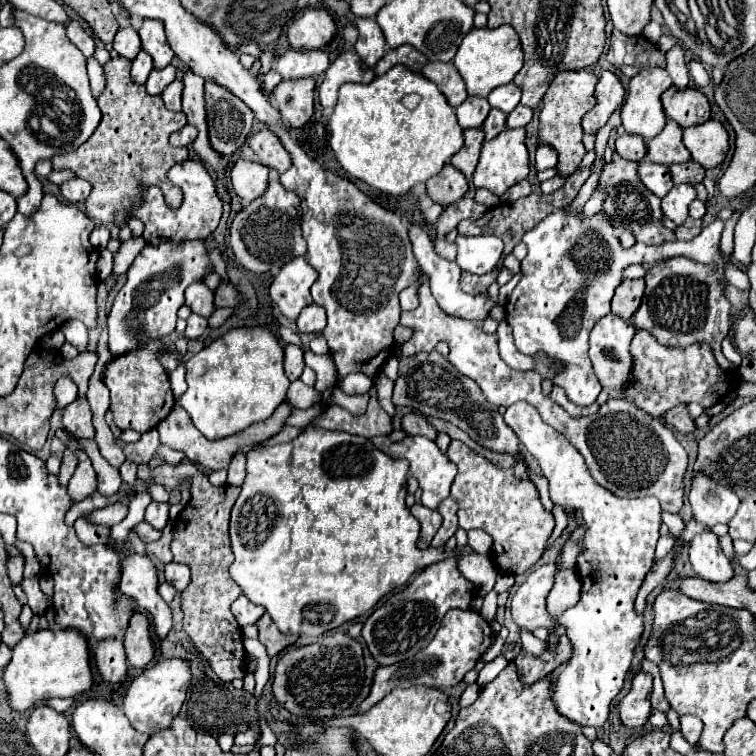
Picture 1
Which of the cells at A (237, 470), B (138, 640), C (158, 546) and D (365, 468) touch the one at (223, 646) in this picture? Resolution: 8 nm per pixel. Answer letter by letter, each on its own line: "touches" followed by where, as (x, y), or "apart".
A: touches (233, 485)
B: apart
C: touches (170, 542)
D: touches (230, 545)

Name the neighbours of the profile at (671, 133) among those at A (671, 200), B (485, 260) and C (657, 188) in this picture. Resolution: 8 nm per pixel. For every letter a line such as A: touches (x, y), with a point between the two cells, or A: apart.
A: apart
B: apart
C: touches (656, 162)

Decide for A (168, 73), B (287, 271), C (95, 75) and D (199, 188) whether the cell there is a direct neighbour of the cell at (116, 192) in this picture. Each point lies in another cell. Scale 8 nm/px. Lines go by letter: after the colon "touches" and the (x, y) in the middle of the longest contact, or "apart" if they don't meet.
A: touches (150, 94)
B: apart
C: touches (104, 81)
D: touches (172, 183)

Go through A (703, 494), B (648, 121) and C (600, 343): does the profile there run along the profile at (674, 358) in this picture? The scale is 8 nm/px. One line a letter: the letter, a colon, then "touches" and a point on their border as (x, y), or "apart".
A: apart
B: apart
C: touches (634, 362)

